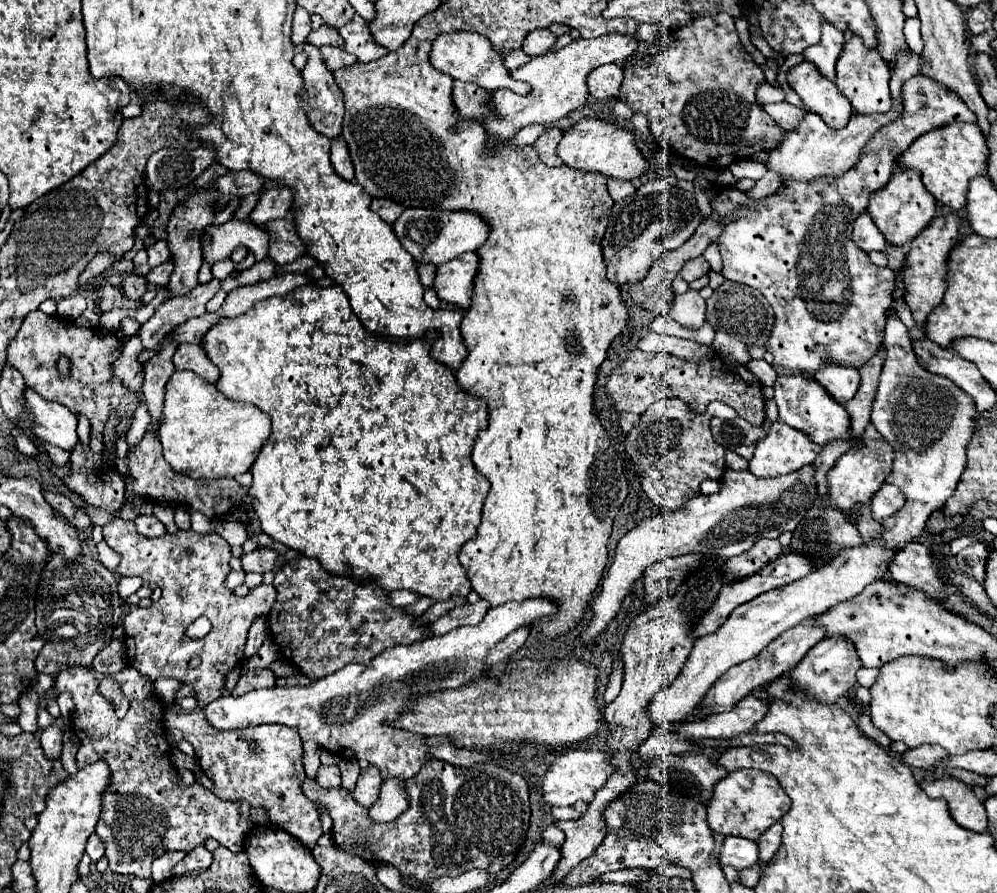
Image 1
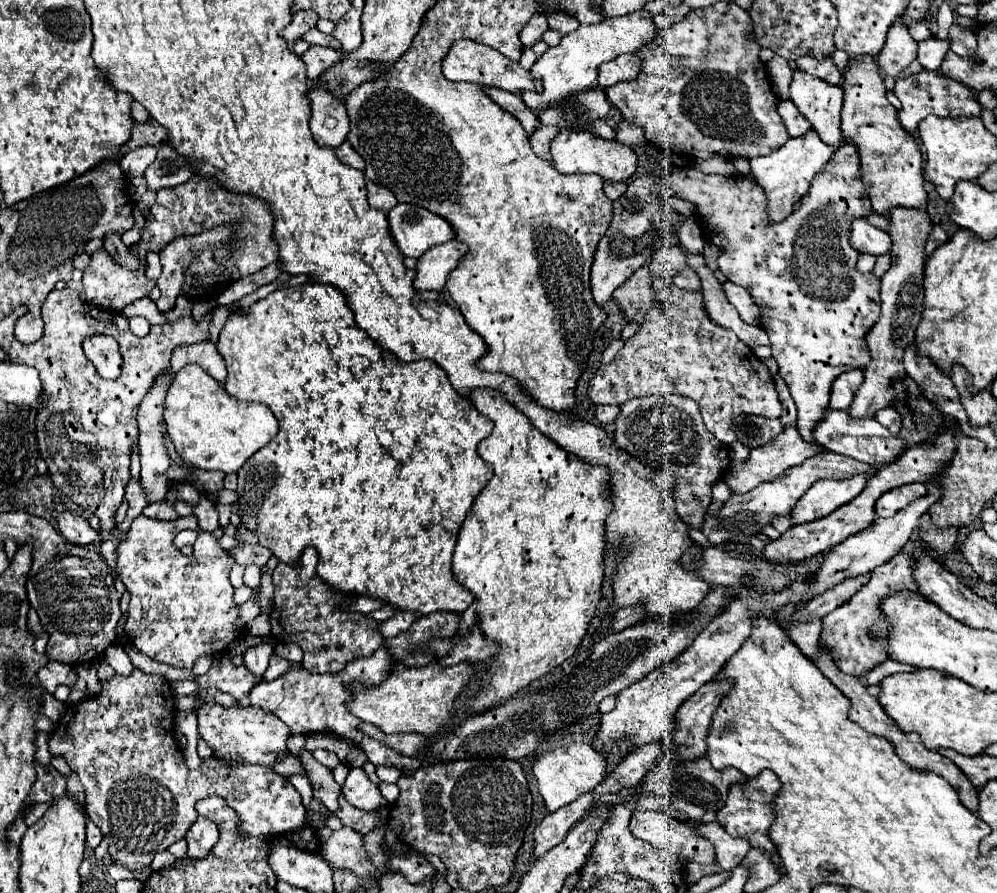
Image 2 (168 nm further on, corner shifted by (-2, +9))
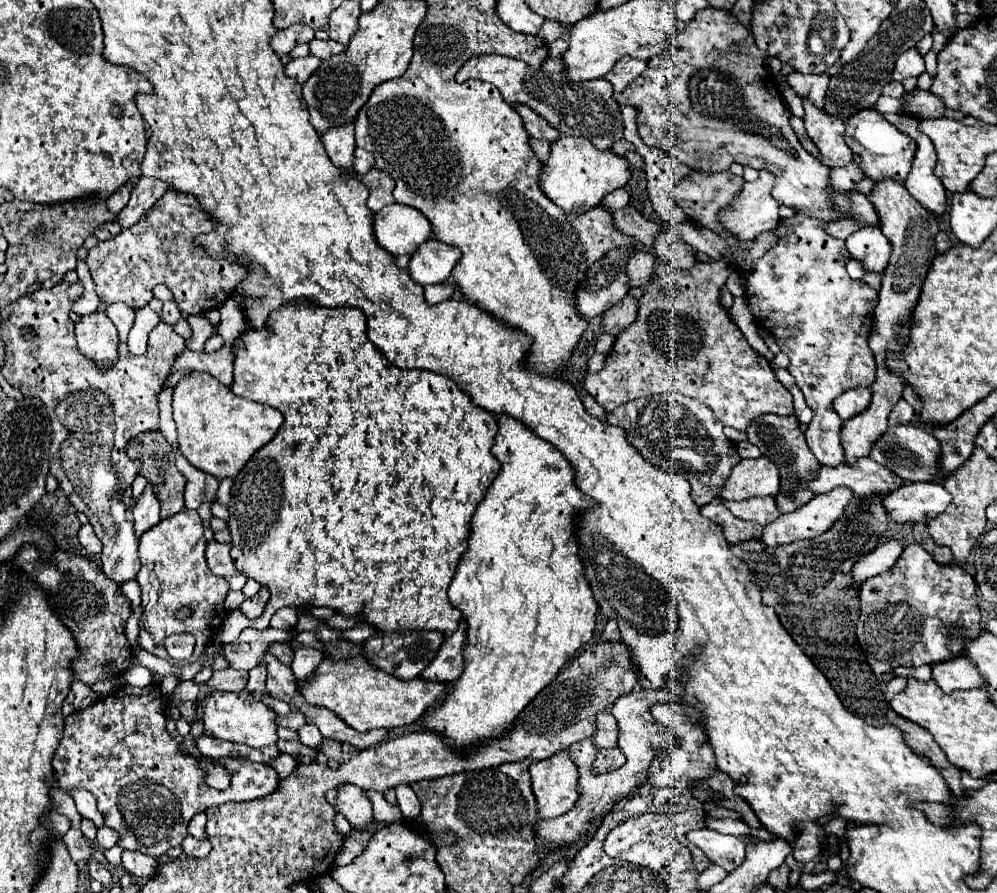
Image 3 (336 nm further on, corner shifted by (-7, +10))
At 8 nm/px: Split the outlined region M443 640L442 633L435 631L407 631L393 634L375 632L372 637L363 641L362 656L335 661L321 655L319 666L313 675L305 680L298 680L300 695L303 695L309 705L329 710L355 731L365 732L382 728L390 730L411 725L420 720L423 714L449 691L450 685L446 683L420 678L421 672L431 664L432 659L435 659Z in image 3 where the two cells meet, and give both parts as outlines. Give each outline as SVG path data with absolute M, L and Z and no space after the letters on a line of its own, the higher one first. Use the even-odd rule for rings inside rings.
M407 631L393 634L380 634L375 632L362 643L362 658L367 659L372 667L385 671L389 675L394 675L396 679L409 681L420 677L421 672L435 659L436 653L442 647L444 636L442 633L430 631Z
M323 655L313 675L298 680L298 685L305 702L329 710L347 723L348 727L360 732L411 725L438 703L450 687L446 683L427 681L420 677L409 681L396 679L394 675L372 667L362 656L335 661Z

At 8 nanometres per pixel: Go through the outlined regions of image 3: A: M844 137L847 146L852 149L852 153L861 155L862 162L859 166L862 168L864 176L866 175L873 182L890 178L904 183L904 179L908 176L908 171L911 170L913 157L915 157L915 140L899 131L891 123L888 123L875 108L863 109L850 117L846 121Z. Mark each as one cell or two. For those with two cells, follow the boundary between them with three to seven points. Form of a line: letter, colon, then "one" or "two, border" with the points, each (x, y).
A: one

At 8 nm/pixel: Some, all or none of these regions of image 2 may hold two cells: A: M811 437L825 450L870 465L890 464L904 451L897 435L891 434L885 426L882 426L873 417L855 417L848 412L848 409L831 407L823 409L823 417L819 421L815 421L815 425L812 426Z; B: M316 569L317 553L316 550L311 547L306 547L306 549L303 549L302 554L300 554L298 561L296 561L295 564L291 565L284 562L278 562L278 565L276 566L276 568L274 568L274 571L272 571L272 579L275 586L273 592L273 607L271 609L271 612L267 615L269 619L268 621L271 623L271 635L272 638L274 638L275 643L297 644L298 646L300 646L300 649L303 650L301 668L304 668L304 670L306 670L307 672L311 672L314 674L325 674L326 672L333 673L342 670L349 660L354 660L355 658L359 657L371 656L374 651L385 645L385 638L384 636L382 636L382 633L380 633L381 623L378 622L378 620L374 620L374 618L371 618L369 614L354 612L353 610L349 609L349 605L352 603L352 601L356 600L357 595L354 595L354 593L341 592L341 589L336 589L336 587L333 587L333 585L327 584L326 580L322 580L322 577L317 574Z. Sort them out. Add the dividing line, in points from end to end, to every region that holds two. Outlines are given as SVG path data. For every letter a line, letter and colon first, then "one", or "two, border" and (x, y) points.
A: one
B: one

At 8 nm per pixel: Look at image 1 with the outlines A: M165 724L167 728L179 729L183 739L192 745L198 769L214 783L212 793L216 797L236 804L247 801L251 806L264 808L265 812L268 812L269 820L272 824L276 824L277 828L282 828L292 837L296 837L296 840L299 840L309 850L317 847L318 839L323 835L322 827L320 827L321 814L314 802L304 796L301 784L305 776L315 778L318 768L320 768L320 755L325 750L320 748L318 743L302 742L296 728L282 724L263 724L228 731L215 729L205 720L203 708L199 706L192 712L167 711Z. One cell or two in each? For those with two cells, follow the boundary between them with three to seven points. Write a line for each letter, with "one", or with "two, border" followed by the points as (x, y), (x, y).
A: two, border (303, 742), (301, 744), (301, 765), (305, 775)

